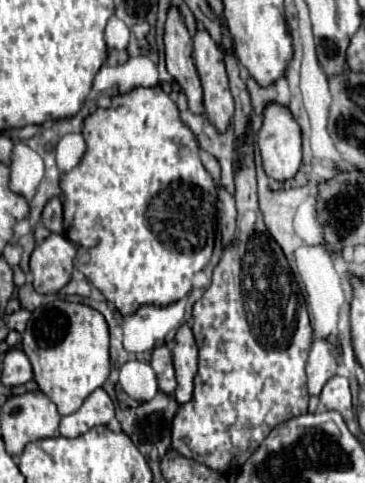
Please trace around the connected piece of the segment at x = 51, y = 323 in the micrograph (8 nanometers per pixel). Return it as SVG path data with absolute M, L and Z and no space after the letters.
M52 301L32 311L22 339L22 349L34 369L34 381L52 399L60 415L78 411L84 399L104 385L110 375L108 347L106 319L88 305L68 301Z

